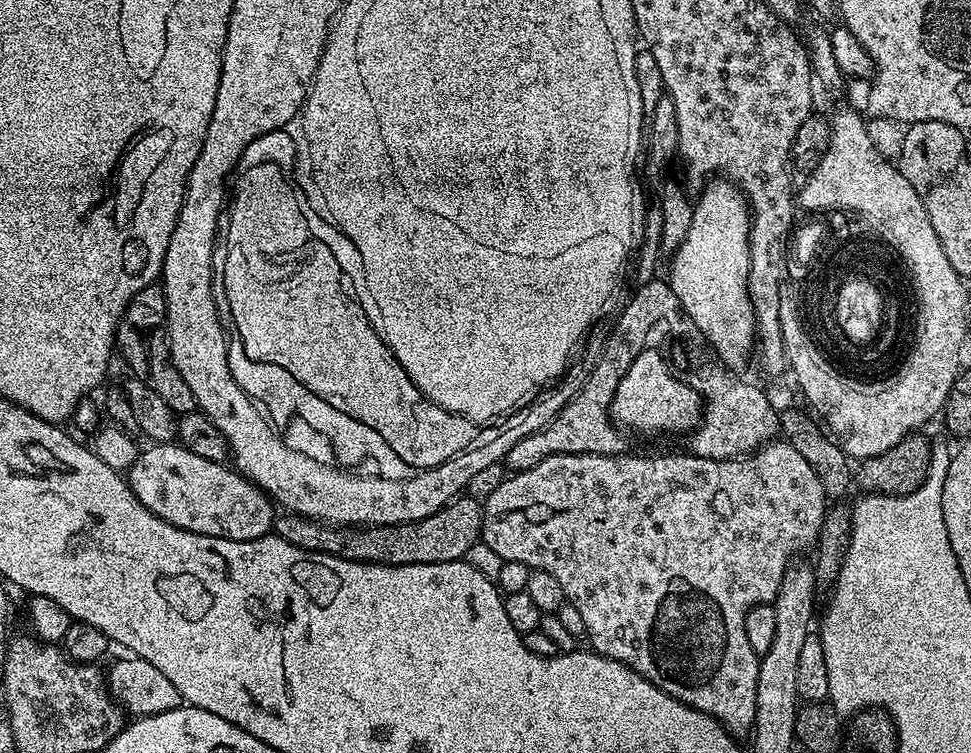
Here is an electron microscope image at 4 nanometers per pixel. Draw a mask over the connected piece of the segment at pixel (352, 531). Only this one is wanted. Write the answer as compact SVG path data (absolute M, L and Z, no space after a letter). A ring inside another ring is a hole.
M461 494L441 512L430 514L430 518L422 518L413 524L374 524L364 527L337 526L335 524L325 524L318 520L309 520L306 516L280 514L274 521L274 532L275 535L302 550L322 552L326 556L337 556L343 560L361 560L367 564L410 566L411 564L433 564L434 562L454 562L455 560L465 559L470 546L474 546L480 540L481 515L481 501L475 500L473 496Z

